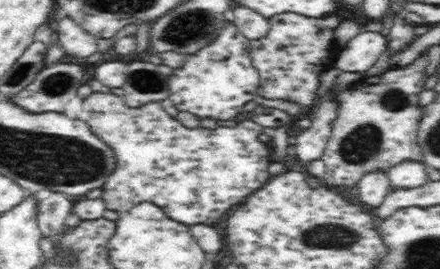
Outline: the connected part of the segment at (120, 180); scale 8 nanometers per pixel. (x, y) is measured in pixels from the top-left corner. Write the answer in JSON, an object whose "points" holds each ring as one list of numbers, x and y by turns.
{"points":[[99,92,89,94,89,98,83,98,83,112,80,112,77,118,84,120,115,153,116,168,105,180,100,197,105,201,107,210,114,210,119,214,139,203,153,203,164,209,169,218,181,224,189,227,196,224,213,227,219,218,230,214,271,178,267,172,271,152,263,142,259,142,263,126,251,120,213,130,211,126,185,128,181,121,163,109,159,100,131,108,125,104,123,96]]}

